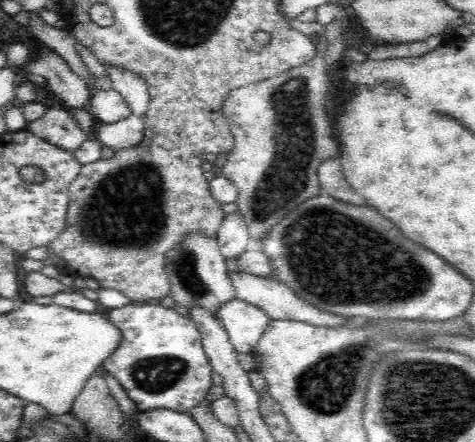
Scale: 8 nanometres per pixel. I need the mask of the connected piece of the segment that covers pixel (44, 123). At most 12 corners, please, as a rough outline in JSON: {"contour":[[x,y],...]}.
{"contour":[[48,107],[27,129],[73,152],[88,138],[67,111]]}

